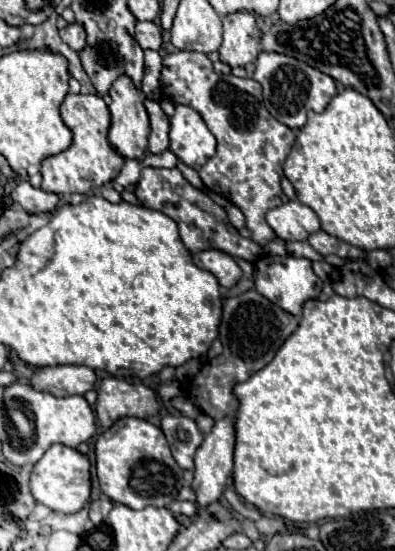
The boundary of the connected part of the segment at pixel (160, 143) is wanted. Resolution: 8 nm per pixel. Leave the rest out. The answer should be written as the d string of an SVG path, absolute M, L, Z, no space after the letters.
M145 98L143 104L145 104L145 110L149 114L149 122L151 122L149 152L161 154L161 152L165 152L169 148L169 118L161 110L159 102L155 102L151 98Z

